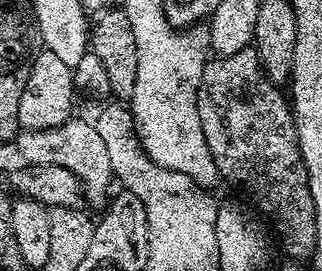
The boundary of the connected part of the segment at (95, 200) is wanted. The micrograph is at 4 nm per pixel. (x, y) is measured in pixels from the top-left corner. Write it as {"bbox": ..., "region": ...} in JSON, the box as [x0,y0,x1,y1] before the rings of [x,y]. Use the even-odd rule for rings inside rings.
{"bbox":[16,117,114,208],"region":[[[72,117],[64,125],[56,125],[52,129],[40,129],[39,131],[23,130],[16,140],[18,151],[27,159],[27,164],[35,167],[47,167],[48,165],[60,165],[64,169],[68,169],[75,177],[82,183],[82,194],[87,204],[101,208],[107,202],[108,194],[106,190],[109,189],[110,183],[114,179],[112,173],[112,161],[108,157],[108,149],[104,145],[100,133],[96,133],[93,122],[86,123],[79,117]]]}

